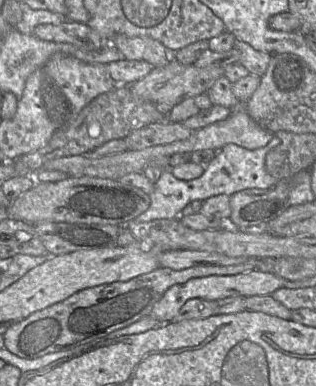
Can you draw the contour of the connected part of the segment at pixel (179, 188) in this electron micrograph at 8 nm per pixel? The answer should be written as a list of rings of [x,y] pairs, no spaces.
[[[275,135],[264,147],[249,150],[236,144],[227,144],[216,152],[215,157],[205,166],[203,174],[193,180],[184,181],[174,177],[170,169],[164,169],[154,191],[150,194],[149,208],[135,218],[138,222],[148,222],[156,219],[178,219],[184,207],[192,201],[205,201],[206,199],[220,195],[233,195],[239,191],[259,188],[268,189],[279,180],[271,176],[265,168],[267,153],[280,144],[280,139]]]

